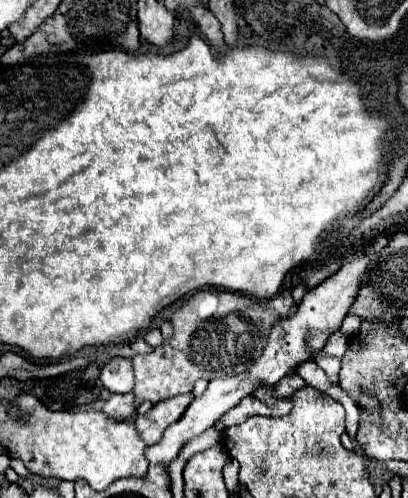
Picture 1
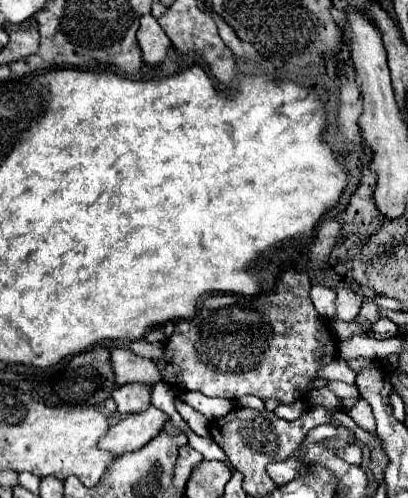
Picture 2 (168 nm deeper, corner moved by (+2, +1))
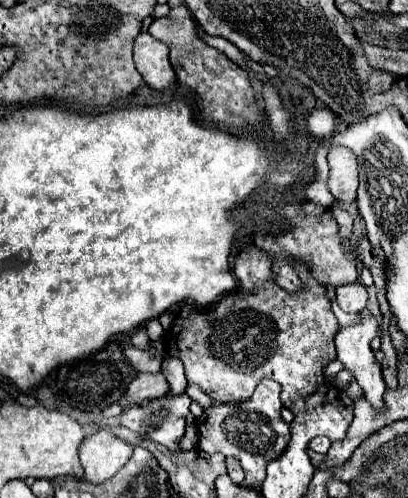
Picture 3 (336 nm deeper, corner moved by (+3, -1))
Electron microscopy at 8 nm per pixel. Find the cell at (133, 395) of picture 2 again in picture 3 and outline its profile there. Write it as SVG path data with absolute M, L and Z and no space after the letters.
M138 373L138 377L130 383L126 397L138 405L146 399L156 399L162 397L164 393L168 393L168 381L164 377L164 373Z

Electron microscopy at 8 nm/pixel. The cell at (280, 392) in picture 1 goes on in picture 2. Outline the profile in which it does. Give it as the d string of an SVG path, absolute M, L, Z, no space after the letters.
M337 357L337 359L333 359L331 363L327 363L327 365L323 365L319 371L317 371L317 377L315 379L337 379L337 381L345 381L345 383L355 383L355 373L347 367L347 363L345 363L345 359L341 359L341 357Z

